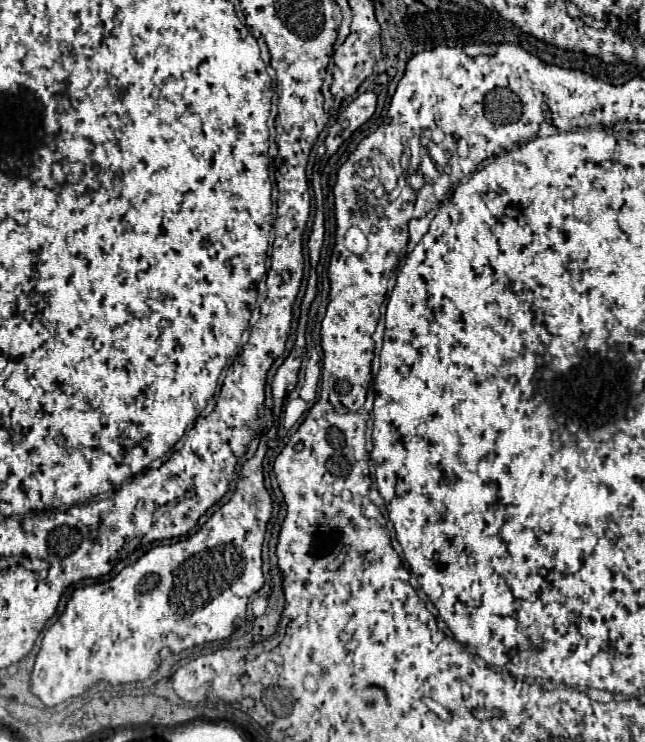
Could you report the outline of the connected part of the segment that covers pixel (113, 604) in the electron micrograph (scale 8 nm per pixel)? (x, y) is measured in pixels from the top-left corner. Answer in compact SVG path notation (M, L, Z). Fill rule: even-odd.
M258 454L258 458L244 462L232 498L218 508L196 534L180 538L176 544L162 544L148 550L112 580L96 582L72 592L66 610L44 634L30 676L30 690L44 706L52 708L74 696L82 696L96 682L118 686L146 680L160 666L160 648L166 646L172 654L178 654L196 644L224 640L234 632L246 618L248 598L264 586L262 542L272 514L272 498L264 488L262 460L264 454L262 458Z

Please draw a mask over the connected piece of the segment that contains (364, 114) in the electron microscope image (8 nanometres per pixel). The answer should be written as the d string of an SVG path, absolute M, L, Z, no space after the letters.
M364 92L356 100L348 104L348 108L336 118L336 122L330 126L328 138L325 139L325 158L328 158L342 146L344 140L348 140L362 124L366 124L376 110L376 94Z

